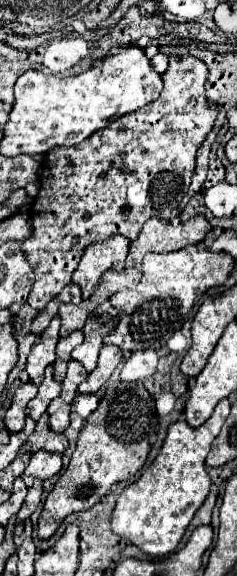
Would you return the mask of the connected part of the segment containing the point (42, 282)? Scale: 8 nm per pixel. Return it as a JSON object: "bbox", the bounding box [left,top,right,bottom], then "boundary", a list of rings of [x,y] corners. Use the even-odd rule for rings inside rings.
{"bbox":[21,56,219,310],"boundary":[[[171,56],[163,92],[155,102],[123,118],[111,120],[111,126],[97,130],[95,134],[91,134],[91,138],[87,138],[87,142],[81,142],[79,146],[55,146],[55,150],[49,150],[45,154],[45,162],[51,168],[41,168],[39,194],[35,196],[29,212],[33,232],[21,244],[35,272],[35,284],[27,298],[27,302],[33,308],[43,310],[71,282],[71,276],[79,266],[83,250],[89,244],[115,234],[135,240],[149,218],[171,218],[181,198],[189,190],[191,174],[195,170],[197,148],[205,142],[217,118],[219,108],[207,102],[205,84],[207,66],[203,60],[195,56]]]}

